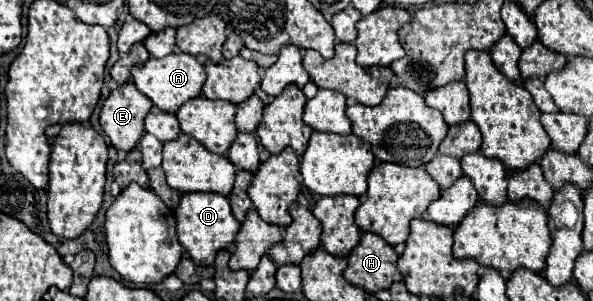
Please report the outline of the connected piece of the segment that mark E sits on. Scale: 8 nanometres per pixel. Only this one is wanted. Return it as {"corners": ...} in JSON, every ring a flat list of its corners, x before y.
{"corners":[[131,80,115,88,101,106,99,122,117,150,129,152,143,136,143,120,151,110,151,100,143,96]]}

